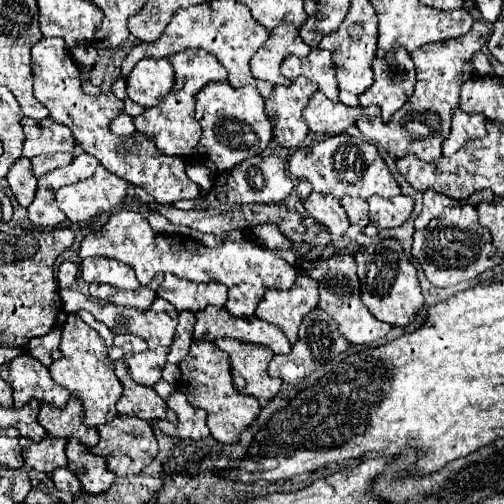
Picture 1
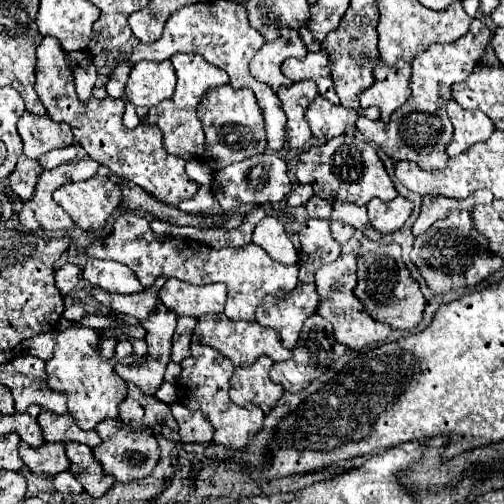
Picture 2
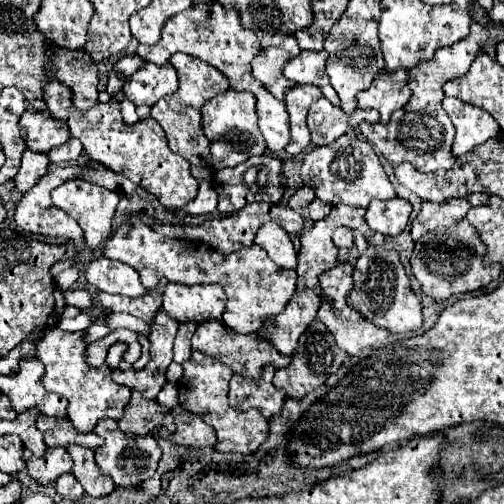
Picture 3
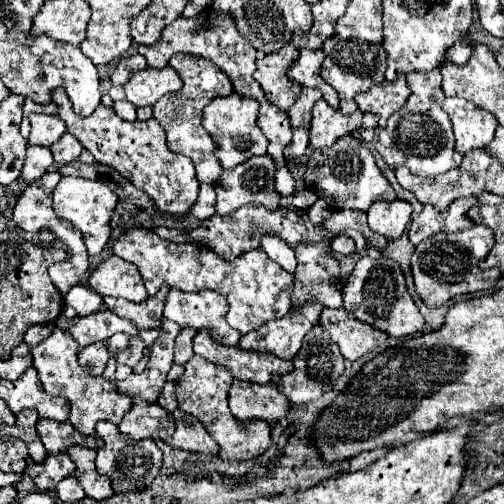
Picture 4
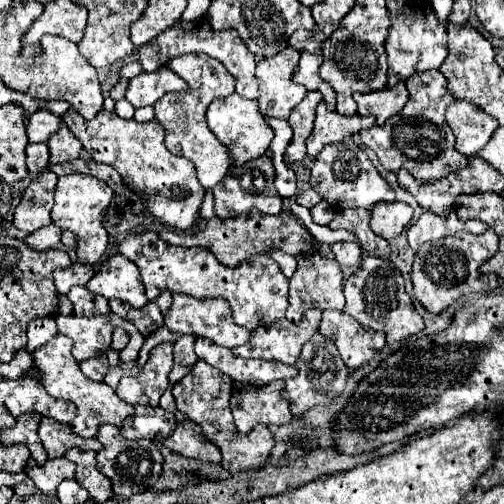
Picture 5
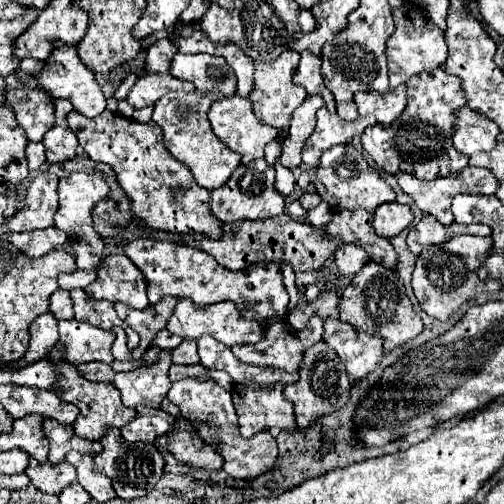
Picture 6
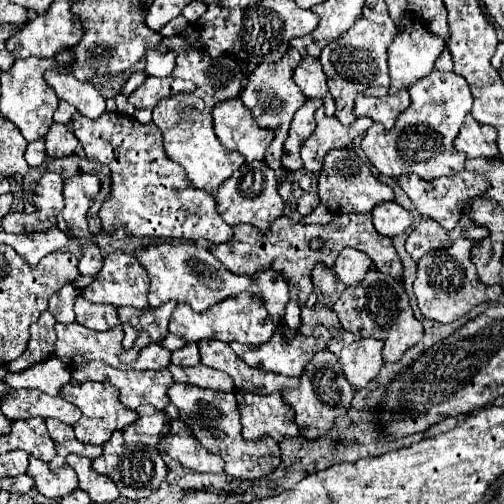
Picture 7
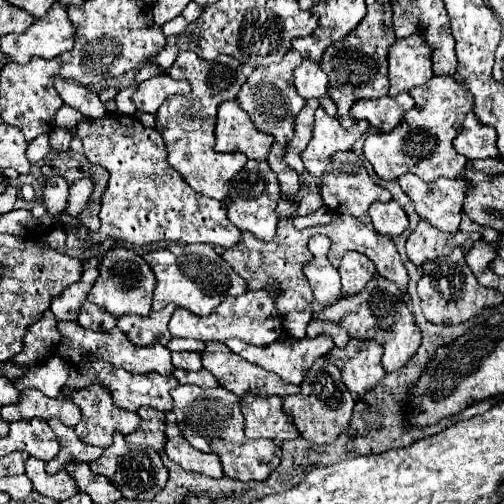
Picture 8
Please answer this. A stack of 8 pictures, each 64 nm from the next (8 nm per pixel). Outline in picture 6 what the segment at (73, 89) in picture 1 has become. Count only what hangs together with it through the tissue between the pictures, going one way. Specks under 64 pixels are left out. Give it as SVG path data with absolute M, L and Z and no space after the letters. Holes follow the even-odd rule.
M76 110L68 116L68 126L76 134L86 154L114 168L120 186L132 200L132 210L140 222L154 230L176 234L220 236L220 222L210 212L210 192L200 188L186 164L176 160L162 144L162 128L156 122L140 124L104 110L96 118L84 118Z

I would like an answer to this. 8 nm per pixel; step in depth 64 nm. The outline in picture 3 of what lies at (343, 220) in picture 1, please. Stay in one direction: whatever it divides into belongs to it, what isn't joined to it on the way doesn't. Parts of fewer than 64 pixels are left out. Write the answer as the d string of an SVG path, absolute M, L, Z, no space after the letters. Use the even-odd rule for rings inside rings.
M312 200L308 206L309 215L312 221L318 221L318 218L322 218L322 216L328 216L328 212L330 212L330 204L325 204L326 202L322 202L322 200ZM338 228L334 234L332 234L332 240L338 248L350 248L354 244L354 236L352 236L352 230L350 228Z

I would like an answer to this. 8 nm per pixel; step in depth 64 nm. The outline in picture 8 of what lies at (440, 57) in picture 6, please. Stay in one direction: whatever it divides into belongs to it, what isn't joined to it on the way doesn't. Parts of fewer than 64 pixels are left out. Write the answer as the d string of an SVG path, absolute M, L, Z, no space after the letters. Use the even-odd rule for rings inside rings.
M420 34L396 40L388 52L390 94L408 92L416 84L424 84L432 74L432 46Z

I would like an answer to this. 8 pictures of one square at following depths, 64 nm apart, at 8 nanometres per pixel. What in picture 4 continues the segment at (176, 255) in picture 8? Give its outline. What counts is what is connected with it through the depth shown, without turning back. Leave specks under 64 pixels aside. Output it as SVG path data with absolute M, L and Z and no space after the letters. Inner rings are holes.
M130 228L128 232L120 234L112 246L112 254L134 264L144 280L148 294L158 292L160 286L180 288L186 292L204 290L208 288L208 264L216 258L214 252L190 252L190 250L208 250L196 242L170 242L156 236L152 230L146 228ZM261 248L242 254L236 262L230 262L230 264L224 262L220 270L224 270L220 274L224 278L220 282L216 282L216 284L222 284L216 288L216 292L226 296L228 306L230 306L228 324L232 328L236 328L240 334L248 334L248 332L260 328L262 324L266 324L268 320L276 320L290 310L294 274L286 272L276 262L270 262L270 258ZM242 290L254 290L254 292L242 292Z

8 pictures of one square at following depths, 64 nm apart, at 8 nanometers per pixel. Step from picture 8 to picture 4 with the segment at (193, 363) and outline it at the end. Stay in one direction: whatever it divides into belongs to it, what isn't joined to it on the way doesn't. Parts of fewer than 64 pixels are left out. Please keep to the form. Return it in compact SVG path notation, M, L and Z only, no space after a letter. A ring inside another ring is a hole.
M182 328L180 334L176 336L176 346L174 346L174 362L176 364L186 364L194 352L192 352L192 338L196 330L194 328Z

